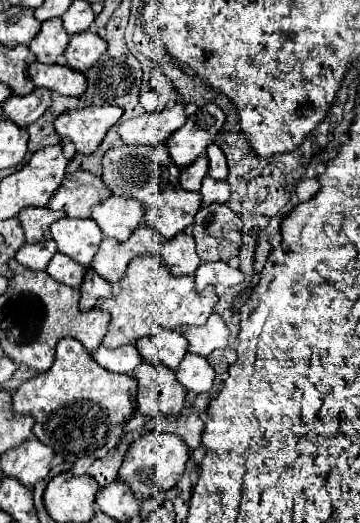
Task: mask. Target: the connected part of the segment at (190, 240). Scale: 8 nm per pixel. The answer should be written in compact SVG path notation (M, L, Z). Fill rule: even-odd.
M178 233L172 241L165 241L160 249L160 255L174 275L194 273L201 264L194 237L188 233Z

